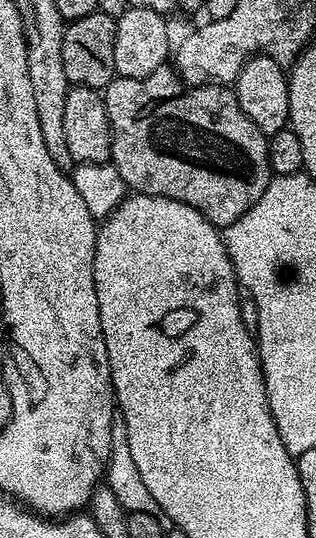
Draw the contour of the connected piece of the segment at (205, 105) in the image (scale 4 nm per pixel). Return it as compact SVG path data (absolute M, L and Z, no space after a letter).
M163 65L146 76L145 79L117 77L103 88L102 94L108 114L108 124L112 130L110 162L118 169L125 188L142 195L157 195L158 197L170 197L174 201L182 201L186 205L198 209L198 213L205 215L218 229L229 227L234 221L238 221L238 217L242 217L242 213L246 213L246 209L250 209L250 205L254 205L254 201L258 201L258 197L262 197L269 179L273 176L272 167L268 164L268 136L260 132L258 125L254 125L254 121L250 121L250 117L246 117L246 113L242 113L242 105L238 105L238 97L231 86L219 83L203 83L201 87L185 86L171 66Z

